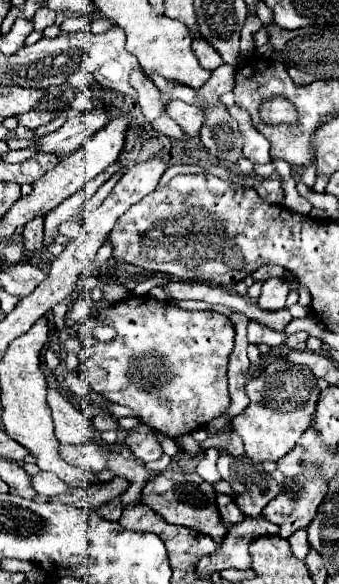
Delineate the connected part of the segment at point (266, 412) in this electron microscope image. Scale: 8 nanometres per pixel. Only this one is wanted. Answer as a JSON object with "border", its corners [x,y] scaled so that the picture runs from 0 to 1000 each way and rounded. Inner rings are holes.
{"border":[[[826,613],[791,623],[755,647],[732,651],[726,671],[737,678],[737,695],[684,719],[684,736],[720,753],[726,781],[749,795],[785,788],[814,791],[855,774],[885,747],[914,733],[914,716],[932,705],[944,678],[938,651],[909,627],[861,623],[844,613]]]}

